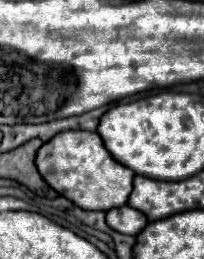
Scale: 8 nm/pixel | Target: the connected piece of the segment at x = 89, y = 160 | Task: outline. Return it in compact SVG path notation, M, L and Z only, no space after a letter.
M62 131L44 143L36 155L36 167L44 181L76 203L80 209L88 211L108 211L122 207L132 193L134 171L120 165L104 147L102 137L92 131Z

